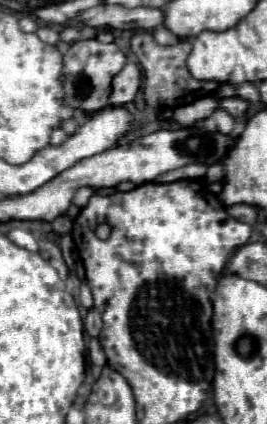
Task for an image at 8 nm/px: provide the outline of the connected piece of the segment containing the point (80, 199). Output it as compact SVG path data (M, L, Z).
M81 187L81 189L77 189L77 193L75 193L75 197L73 197L73 205L85 207L87 201L89 201L89 197L95 195L95 193L97 193L97 189L93 189L93 187Z

